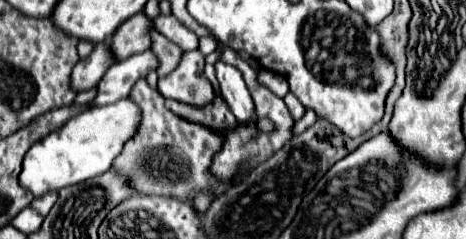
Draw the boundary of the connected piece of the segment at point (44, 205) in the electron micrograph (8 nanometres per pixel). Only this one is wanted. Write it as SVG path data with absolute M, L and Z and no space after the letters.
M51 191L49 195L43 195L41 199L33 199L33 203L31 203L31 205L33 205L41 215L47 215L47 213L49 213L49 209L53 207L53 203L57 201L57 195L59 195L57 191Z

